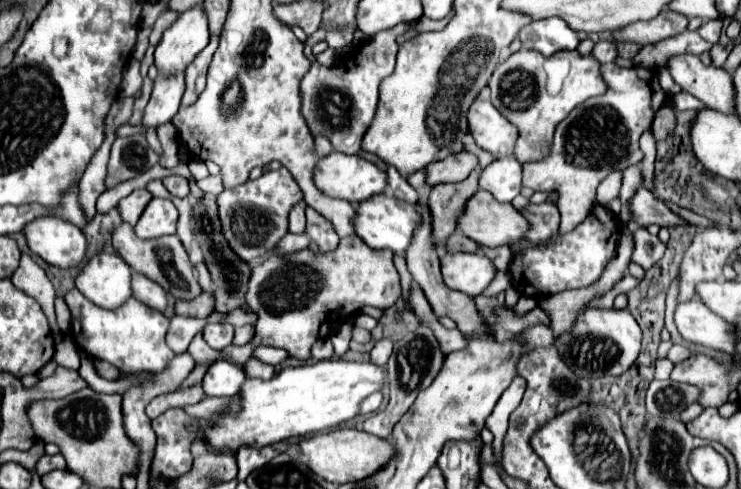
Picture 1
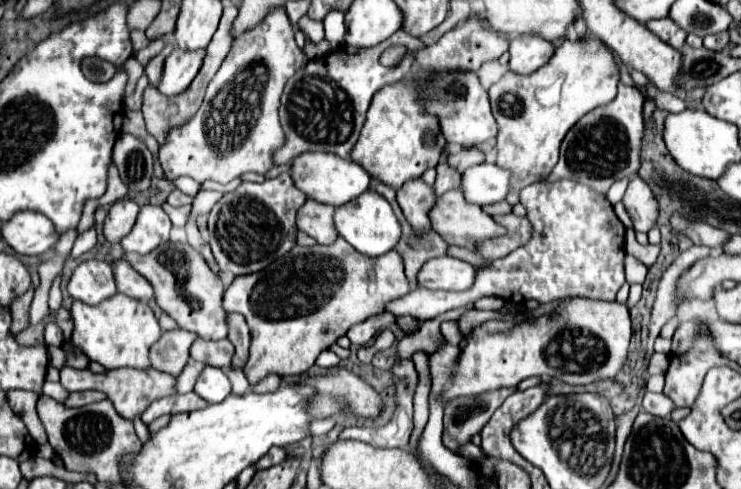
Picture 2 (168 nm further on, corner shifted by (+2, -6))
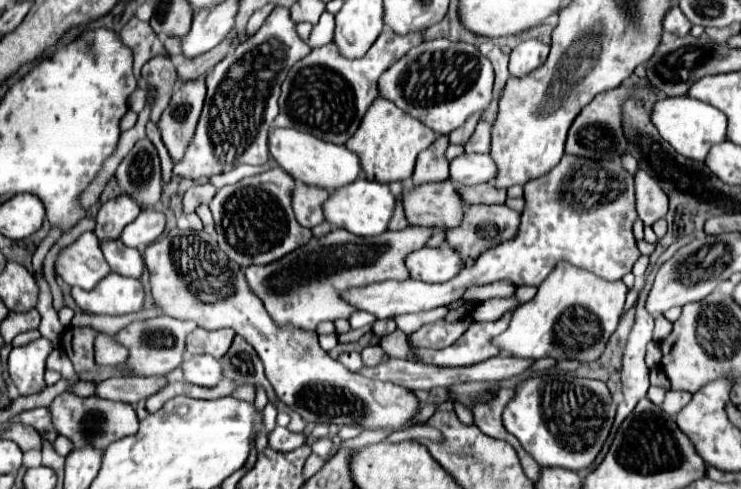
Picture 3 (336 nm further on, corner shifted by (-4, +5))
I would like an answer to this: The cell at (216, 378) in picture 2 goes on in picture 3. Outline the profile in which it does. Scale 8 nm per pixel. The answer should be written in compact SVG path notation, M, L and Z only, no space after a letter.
M192 356L182 362L184 380L198 386L216 386L222 380L222 366L212 356Z

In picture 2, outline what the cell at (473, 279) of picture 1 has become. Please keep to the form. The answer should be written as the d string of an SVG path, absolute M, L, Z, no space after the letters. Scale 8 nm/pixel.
M444 255L424 263L418 273L418 283L426 289L444 289L444 291L466 291L474 285L476 269L456 257Z

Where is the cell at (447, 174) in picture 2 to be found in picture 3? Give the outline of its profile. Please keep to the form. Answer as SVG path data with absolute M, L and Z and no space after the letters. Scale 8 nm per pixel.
M480 114L470 116L470 118L466 120L466 124L462 124L460 128L456 128L456 132L450 134L450 144L466 144L468 138L472 136L472 132L474 132L478 120L480 120Z

